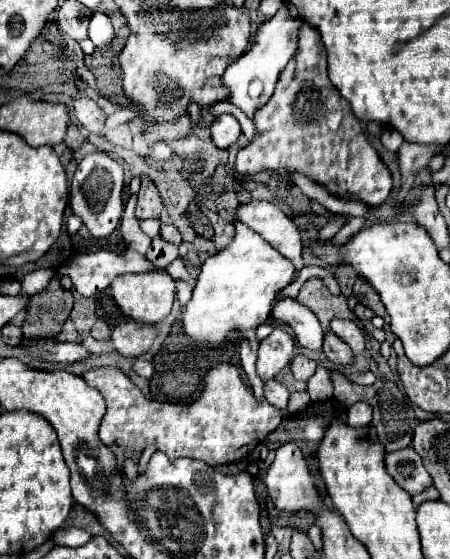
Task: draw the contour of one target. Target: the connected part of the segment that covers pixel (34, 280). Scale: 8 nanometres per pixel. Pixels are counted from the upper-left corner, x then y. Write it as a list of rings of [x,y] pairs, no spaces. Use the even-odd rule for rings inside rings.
[[[39,268],[39,270],[31,272],[31,274],[27,274],[23,278],[23,290],[21,290],[21,294],[31,294],[31,296],[39,294],[41,290],[47,288],[47,284],[51,282],[53,276],[59,276],[59,272],[51,270],[51,268]]]

